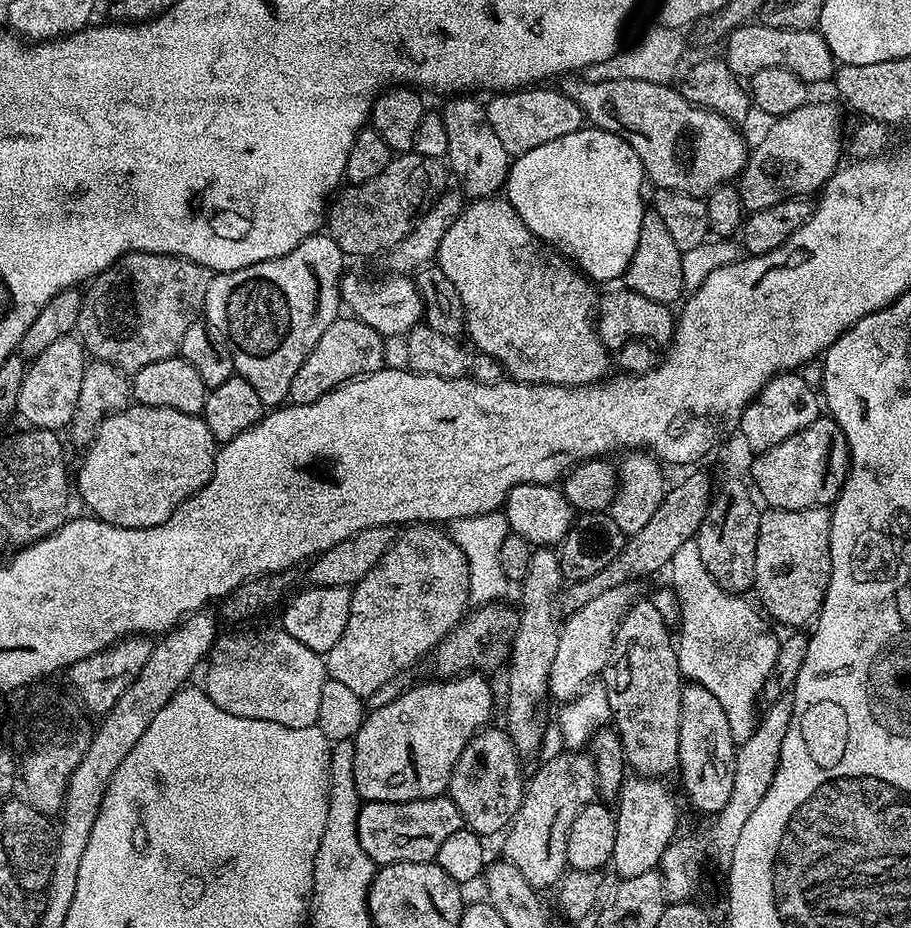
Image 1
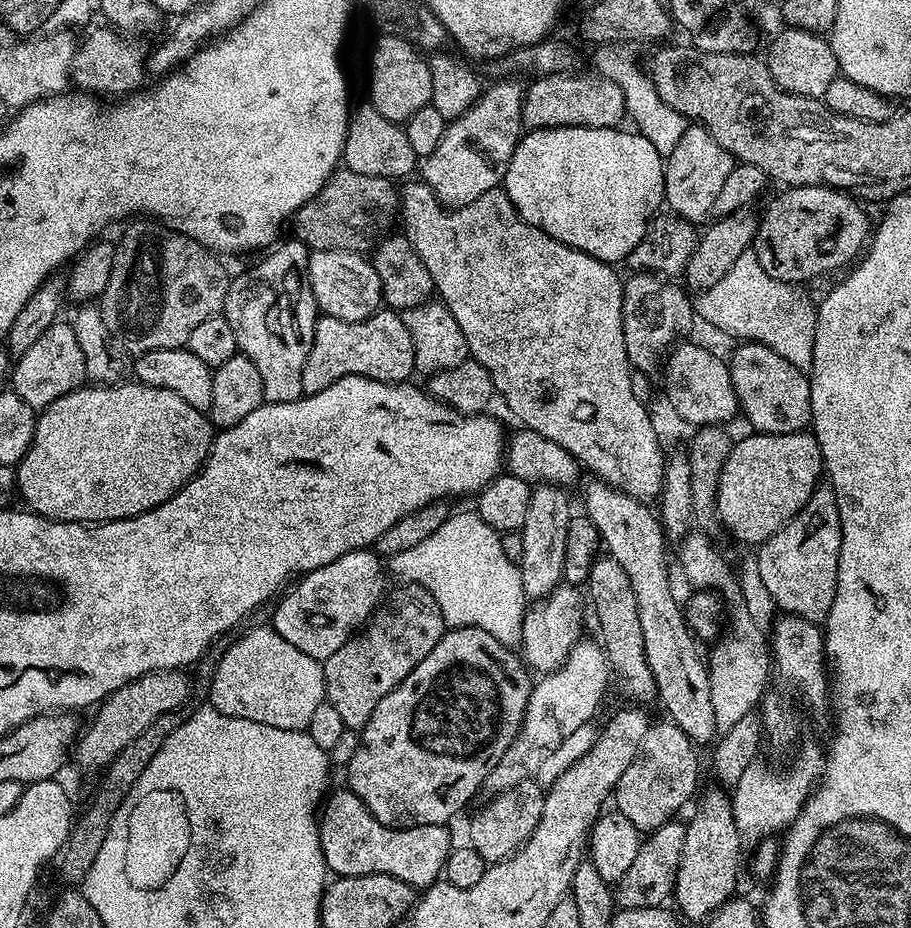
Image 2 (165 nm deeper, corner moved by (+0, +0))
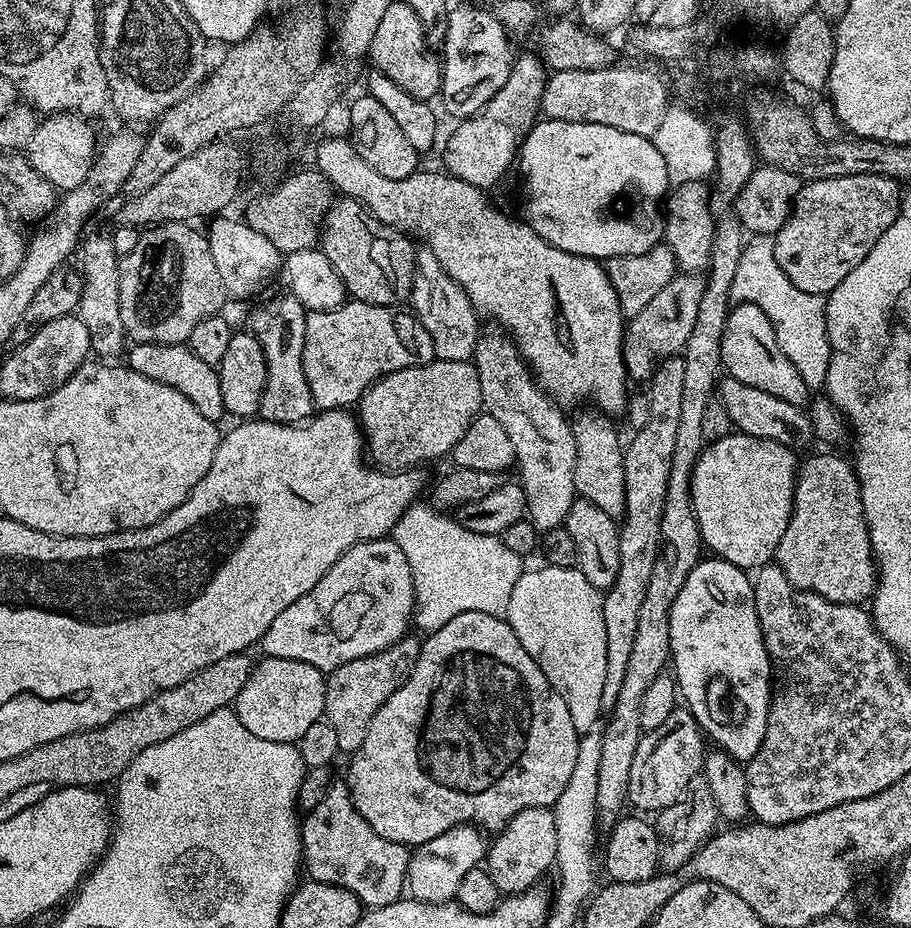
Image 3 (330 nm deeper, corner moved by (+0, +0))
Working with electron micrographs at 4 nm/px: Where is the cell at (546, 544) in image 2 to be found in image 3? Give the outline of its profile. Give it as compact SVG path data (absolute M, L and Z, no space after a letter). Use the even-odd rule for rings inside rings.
M485 331L481 335L480 341L476 343L474 363L481 383L483 411L489 416L498 418L498 422L502 425L502 430L506 430L510 442L514 442L515 467L520 468L518 482L523 486L528 499L526 516L532 521L537 532L543 534L549 532L551 528L561 527L570 506L578 499L574 486L576 447L574 446L572 425L569 417L564 417L567 415L540 389L528 363L521 356L520 351L516 349L516 341L503 331L495 331Z

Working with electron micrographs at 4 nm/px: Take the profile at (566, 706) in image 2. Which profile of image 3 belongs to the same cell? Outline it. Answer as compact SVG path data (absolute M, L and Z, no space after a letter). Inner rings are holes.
M459 824L446 830L446 834L438 834L438 838L430 838L430 842L419 845L412 852L408 863L407 895L424 904L449 903L455 897L462 877L485 863L488 846L485 833L475 824Z

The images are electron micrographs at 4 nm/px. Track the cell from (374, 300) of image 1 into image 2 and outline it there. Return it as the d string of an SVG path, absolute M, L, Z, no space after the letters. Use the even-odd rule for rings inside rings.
M312 252L308 258L308 281L316 299L316 307L325 316L358 322L372 316L381 307L380 279L371 259L359 252Z

